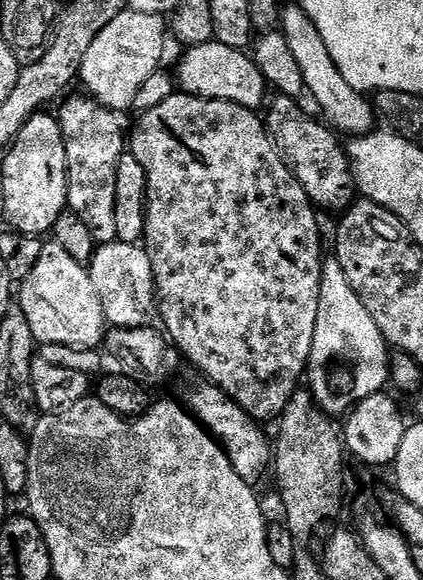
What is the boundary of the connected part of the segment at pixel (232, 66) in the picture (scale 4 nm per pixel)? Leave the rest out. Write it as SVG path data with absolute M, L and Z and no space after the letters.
M214 40L207 44L190 46L184 53L177 62L177 70L175 69L175 82L180 93L223 100L255 111L260 111L266 105L265 77L246 51L227 48L227 44L219 44Z

